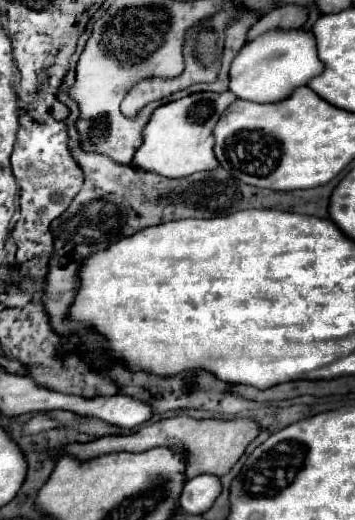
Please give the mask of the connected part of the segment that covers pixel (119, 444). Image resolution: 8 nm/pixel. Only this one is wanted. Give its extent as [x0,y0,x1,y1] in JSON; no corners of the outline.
[63,415,261,479]

